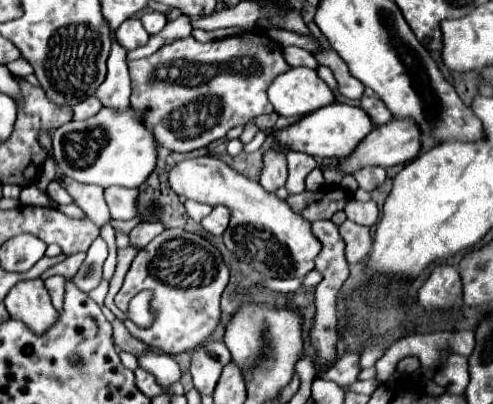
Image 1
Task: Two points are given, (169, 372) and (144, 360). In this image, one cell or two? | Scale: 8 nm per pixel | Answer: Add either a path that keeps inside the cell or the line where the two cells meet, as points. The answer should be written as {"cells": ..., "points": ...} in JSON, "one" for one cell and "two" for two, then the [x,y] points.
{"cells":"one","points":[[157,364]]}

